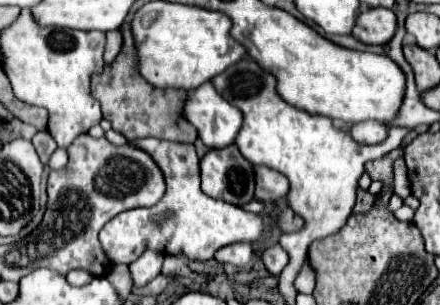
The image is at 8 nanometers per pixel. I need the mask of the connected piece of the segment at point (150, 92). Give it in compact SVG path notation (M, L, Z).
M123 23L121 33L123 33L123 49L117 55L117 59L111 65L105 65L101 75L91 77L91 93L101 103L103 117L111 121L113 129L125 135L127 141L155 137L175 143L195 143L197 131L189 127L189 123L181 115L187 91L151 87L137 71L137 59L135 59L135 47L133 47L133 35L129 23Z

